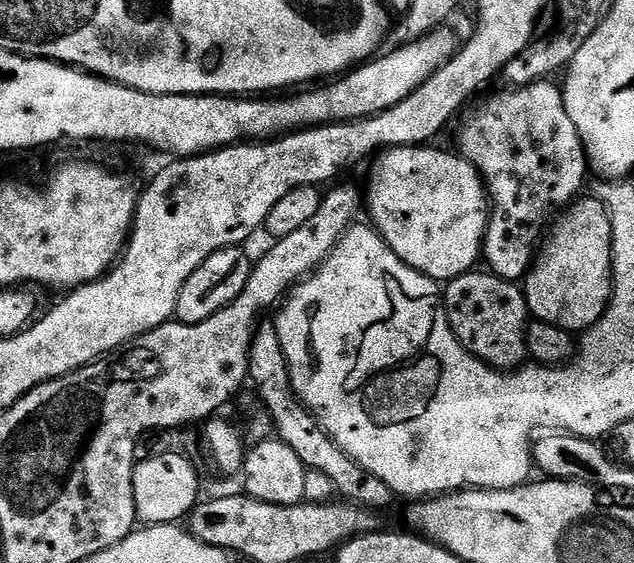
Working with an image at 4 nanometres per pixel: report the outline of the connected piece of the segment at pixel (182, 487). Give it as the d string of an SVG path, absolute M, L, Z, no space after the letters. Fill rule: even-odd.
M175 450L162 457L150 457L150 461L135 464L132 469L132 488L136 518L144 523L176 523L187 520L200 495L200 479L196 469L184 455L176 455Z

